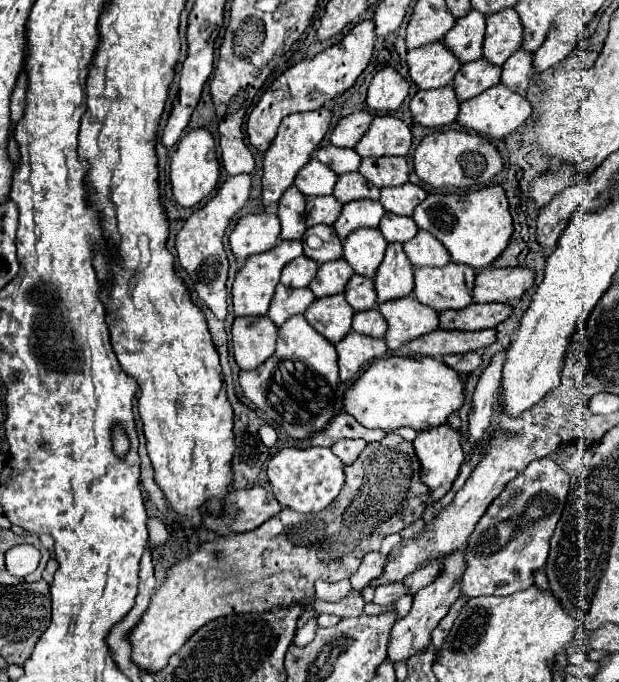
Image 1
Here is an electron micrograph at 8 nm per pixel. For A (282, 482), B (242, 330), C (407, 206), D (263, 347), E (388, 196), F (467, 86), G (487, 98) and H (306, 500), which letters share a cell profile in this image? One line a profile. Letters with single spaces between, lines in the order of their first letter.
A H
B D
C E
F
G

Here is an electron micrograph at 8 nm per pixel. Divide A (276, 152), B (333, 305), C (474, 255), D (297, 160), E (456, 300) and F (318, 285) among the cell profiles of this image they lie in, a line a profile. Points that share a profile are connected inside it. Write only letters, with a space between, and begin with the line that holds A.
A D
B
C
E
F

